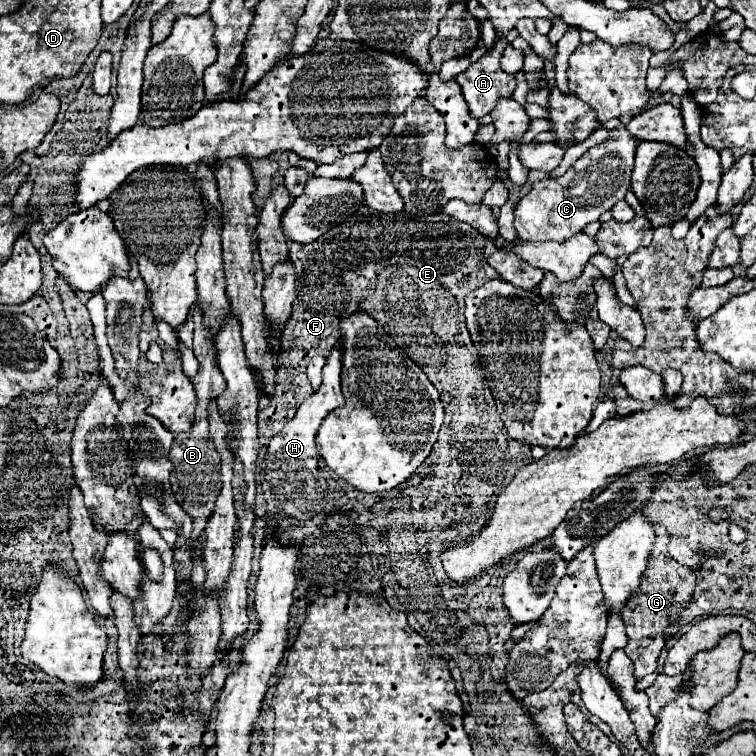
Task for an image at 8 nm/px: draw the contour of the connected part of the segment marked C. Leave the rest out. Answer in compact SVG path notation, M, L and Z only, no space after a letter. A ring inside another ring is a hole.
M618 125L608 133L602 145L588 149L562 177L534 183L532 191L514 209L518 237L522 241L566 241L580 233L588 223L598 221L604 211L624 199L624 193L630 187L638 143L640 139L634 139L624 125Z

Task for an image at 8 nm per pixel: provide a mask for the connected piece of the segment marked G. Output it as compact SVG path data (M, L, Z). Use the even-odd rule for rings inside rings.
M654 525L654 529L656 529L656 541L654 541L654 547L649 555L640 586L622 610L622 621L626 625L626 635L628 635L628 645L624 651L634 663L634 677L636 679L642 679L648 673L656 671L658 655L664 649L662 631L670 623L678 621L678 613L686 607L686 603L690 601L690 595L694 591L692 569L676 563L666 551L666 545L670 539L666 527Z

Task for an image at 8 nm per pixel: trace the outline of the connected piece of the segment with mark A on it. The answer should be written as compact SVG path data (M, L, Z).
M506 39L496 41L490 53L486 53L482 59L472 63L464 73L456 77L462 87L462 95L470 107L470 115L474 119L492 113L498 99L512 97L516 89L516 77L508 75L500 67L500 57L506 47Z

